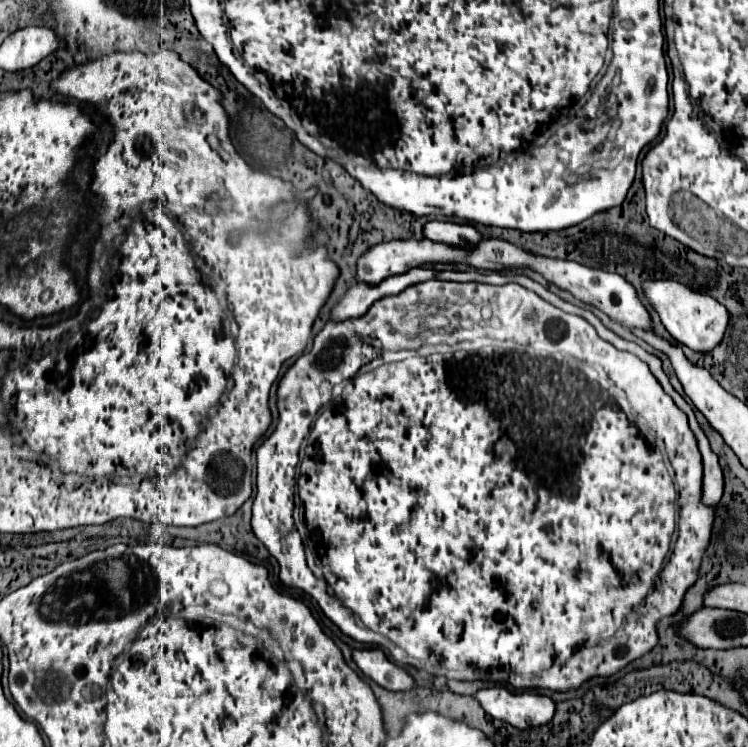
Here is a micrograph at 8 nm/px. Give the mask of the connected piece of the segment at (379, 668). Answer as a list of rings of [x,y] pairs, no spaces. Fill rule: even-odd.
[[[354,649],[352,659],[366,677],[370,677],[384,689],[404,691],[414,687],[412,677],[402,667],[386,659],[382,649]]]

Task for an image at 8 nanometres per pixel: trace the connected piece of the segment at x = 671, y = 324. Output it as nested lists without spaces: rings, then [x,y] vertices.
[[[644,281],[642,283],[644,301],[658,313],[666,331],[682,345],[692,351],[708,351],[722,341],[728,325],[726,307],[722,307],[714,297],[694,293],[678,281]]]

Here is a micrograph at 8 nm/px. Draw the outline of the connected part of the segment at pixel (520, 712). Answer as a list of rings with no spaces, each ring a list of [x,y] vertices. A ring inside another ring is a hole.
[[[488,687],[478,689],[474,699],[490,717],[518,729],[546,725],[554,715],[554,701],[550,697],[528,691],[512,693],[506,687]]]

